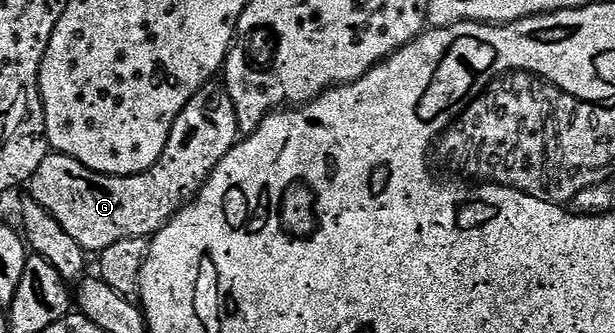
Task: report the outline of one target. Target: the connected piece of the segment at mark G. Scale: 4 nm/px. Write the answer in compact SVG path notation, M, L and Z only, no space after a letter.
M209 81L200 86L194 97L190 97L184 112L174 121L162 157L158 157L158 161L150 169L137 175L103 175L86 169L86 165L82 165L82 161L74 157L49 153L32 175L30 195L52 214L58 225L62 225L62 229L70 233L70 237L74 237L79 247L83 247L88 253L99 253L106 249L106 245L114 245L114 241L143 239L155 235L195 196L218 165L218 161L222 161L224 154L237 143L240 134L241 129L234 113L234 101L230 101L227 87L223 82Z

